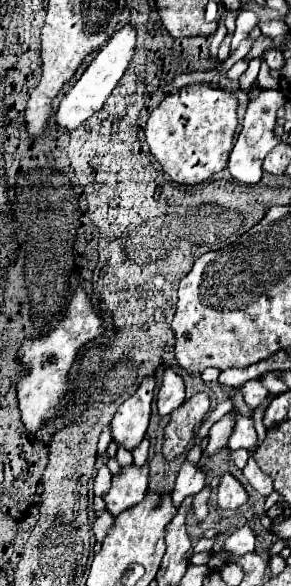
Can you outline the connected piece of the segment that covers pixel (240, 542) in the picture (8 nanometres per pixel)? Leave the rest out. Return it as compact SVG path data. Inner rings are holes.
M246 524L240 530L234 530L226 538L222 550L226 554L230 554L232 558L240 558L240 556L244 556L248 552L254 552L254 532L252 532L252 528Z

